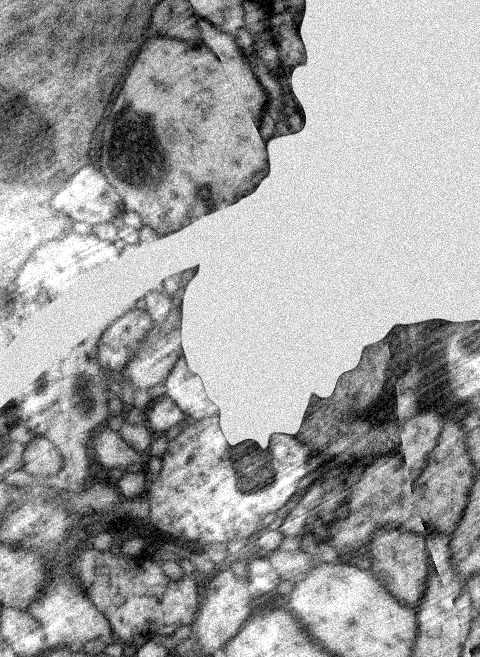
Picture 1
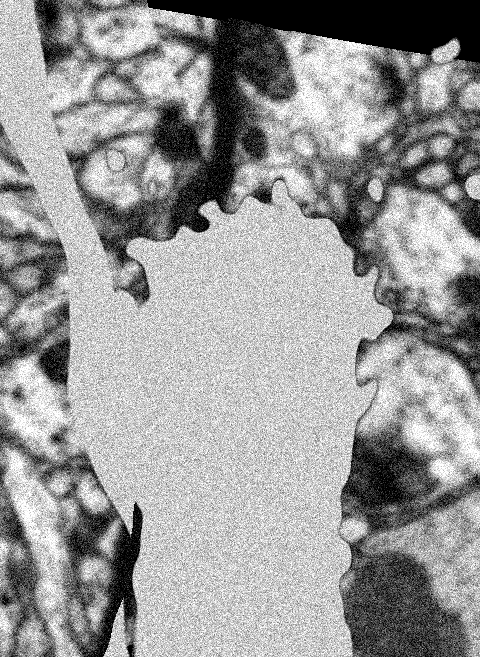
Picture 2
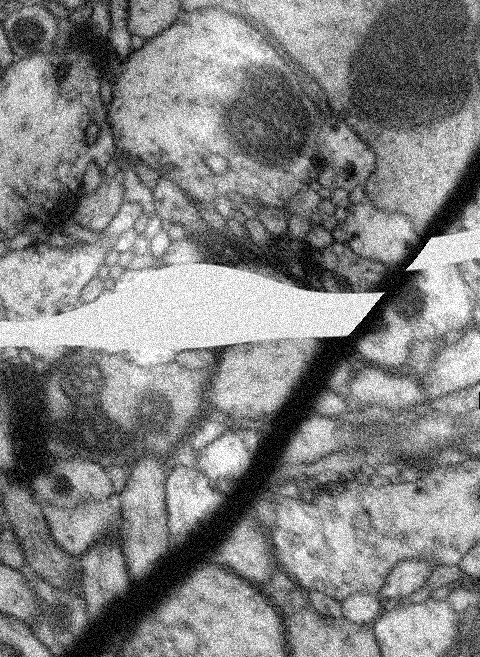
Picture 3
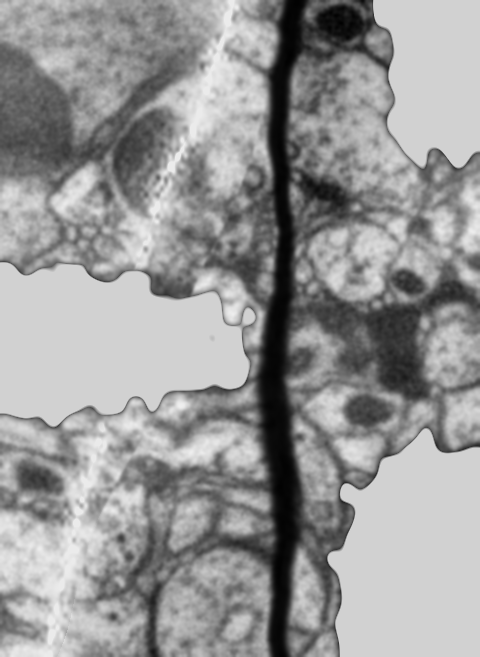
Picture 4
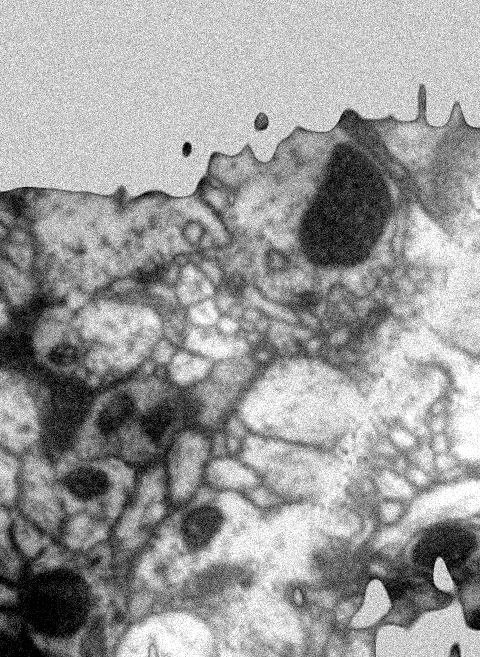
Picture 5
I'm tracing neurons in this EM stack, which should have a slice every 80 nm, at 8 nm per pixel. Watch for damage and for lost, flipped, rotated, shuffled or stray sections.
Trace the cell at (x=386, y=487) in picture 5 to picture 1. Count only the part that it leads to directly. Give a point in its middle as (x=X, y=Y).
(x=114, y=451)

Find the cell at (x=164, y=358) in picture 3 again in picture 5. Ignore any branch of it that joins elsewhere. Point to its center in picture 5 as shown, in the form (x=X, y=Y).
(x=185, y=369)

